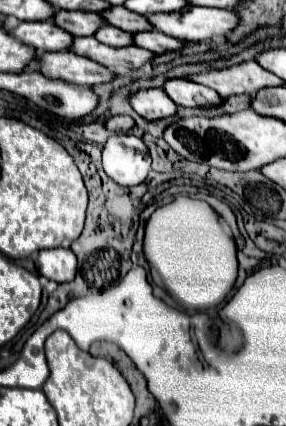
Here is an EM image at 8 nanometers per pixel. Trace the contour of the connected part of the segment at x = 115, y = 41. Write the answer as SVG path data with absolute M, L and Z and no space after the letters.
M105 25L103 29L99 29L99 33L95 33L95 39L99 39L101 43L105 43L109 47L129 47L129 45L133 45L133 33L117 29L113 25Z

